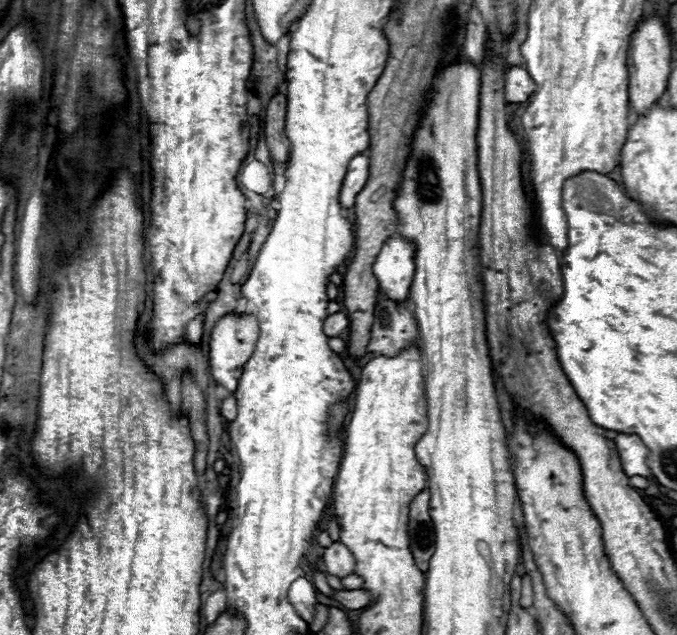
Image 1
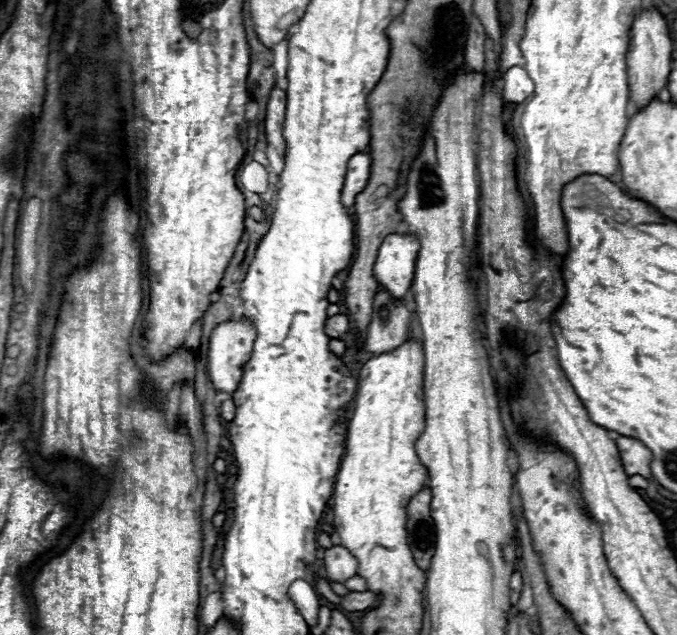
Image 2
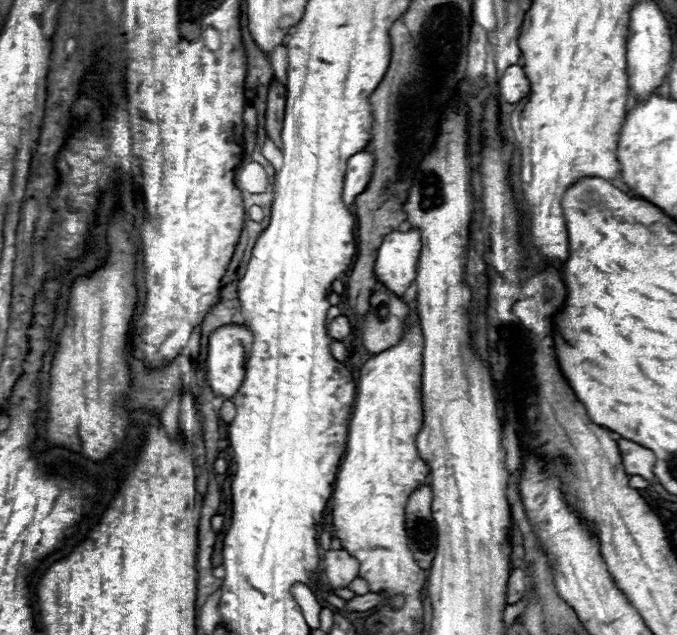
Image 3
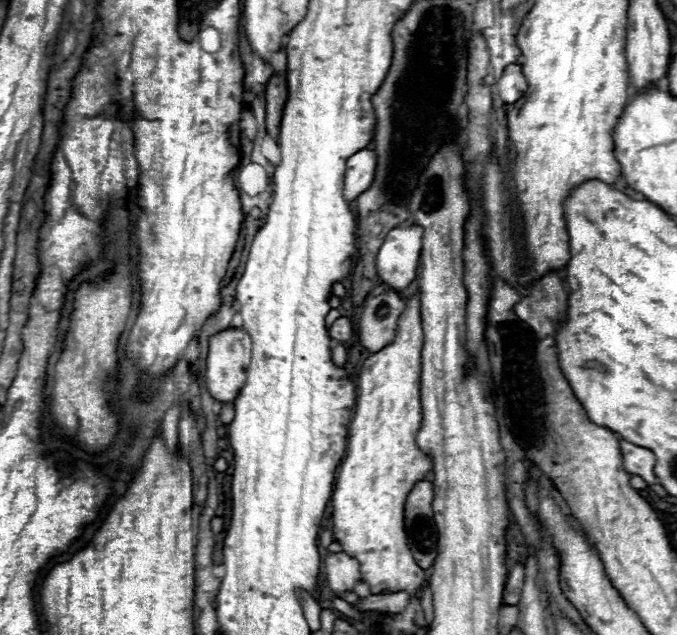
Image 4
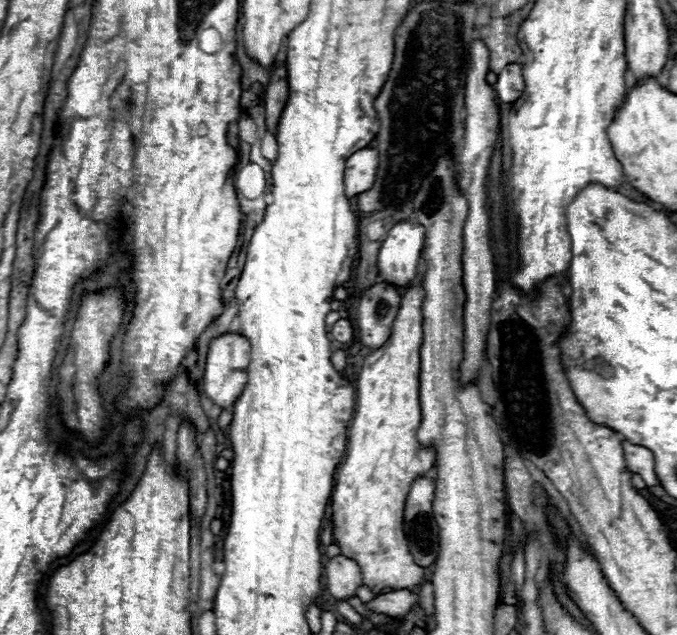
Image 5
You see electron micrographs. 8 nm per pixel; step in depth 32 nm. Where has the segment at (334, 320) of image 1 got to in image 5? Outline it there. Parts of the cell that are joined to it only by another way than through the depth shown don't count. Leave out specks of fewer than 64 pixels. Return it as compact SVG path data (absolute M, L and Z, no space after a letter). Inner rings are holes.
M338 320L338 322L334 324L334 328L332 328L332 340L346 344L346 342L350 342L352 338L354 338L354 328L352 328L352 324L350 324L348 320Z

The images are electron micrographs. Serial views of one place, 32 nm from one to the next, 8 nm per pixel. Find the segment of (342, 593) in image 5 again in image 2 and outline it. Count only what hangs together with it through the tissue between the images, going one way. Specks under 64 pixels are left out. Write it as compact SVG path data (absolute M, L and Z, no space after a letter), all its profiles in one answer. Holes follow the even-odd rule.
M342 546L328 548L324 552L324 566L326 566L326 576L338 584L344 584L352 576L356 576L358 570L356 558L350 556L350 552Z

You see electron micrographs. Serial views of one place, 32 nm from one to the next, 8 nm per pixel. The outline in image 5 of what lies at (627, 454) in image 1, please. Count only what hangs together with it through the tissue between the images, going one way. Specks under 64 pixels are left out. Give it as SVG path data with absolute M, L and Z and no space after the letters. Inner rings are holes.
M622 442L624 448L624 456L626 456L626 464L632 472L640 474L646 482L646 486L658 486L660 480L654 472L654 454L648 448L638 448L638 444L630 444L630 442Z

